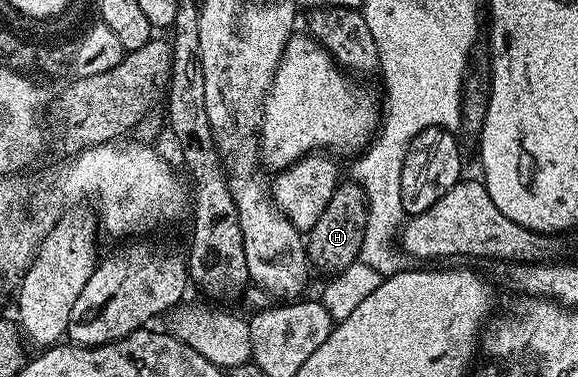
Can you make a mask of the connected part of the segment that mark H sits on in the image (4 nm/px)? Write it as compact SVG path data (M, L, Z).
M351 179L341 180L334 195L330 195L330 203L326 203L326 211L306 233L308 260L313 270L321 269L325 275L340 273L360 260L362 251L362 235L366 235L366 215L368 200L362 187Z

